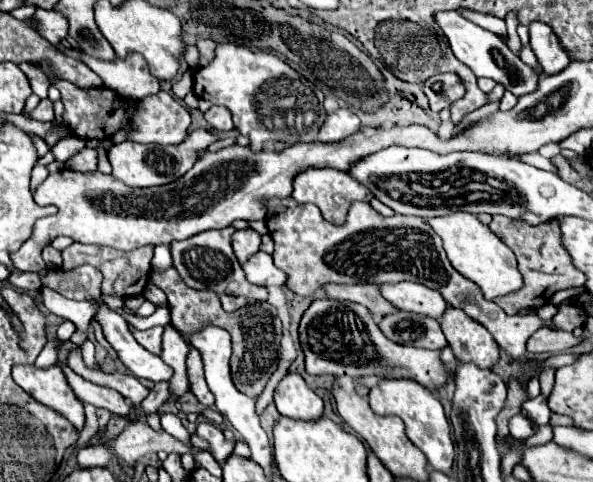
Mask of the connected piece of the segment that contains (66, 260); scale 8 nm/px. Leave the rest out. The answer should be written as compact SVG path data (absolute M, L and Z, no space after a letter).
M70 244L68 248L62 250L62 266L60 270L74 270L82 264L92 264L94 268L98 268L104 274L104 282L102 282L102 296L120 296L120 298L128 298L128 296L140 296L148 284L152 266L150 260L154 256L154 246L142 246L136 248L132 252L122 252L110 246L96 246L96 244Z

